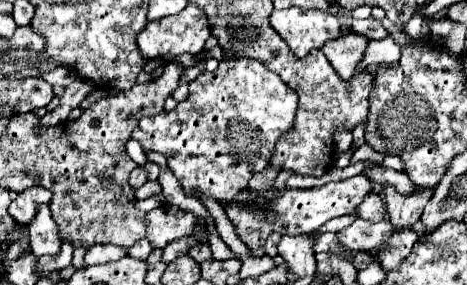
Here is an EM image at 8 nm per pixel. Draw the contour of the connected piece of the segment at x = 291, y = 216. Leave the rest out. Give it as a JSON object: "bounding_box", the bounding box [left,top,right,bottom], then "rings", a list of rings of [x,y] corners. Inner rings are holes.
{"bounding_box":[226,175,372,249],"rings":[[[356,175],[340,183],[326,183],[314,189],[286,189],[280,197],[272,199],[264,209],[246,207],[242,203],[234,203],[226,207],[226,215],[234,223],[240,239],[248,245],[248,249],[258,249],[266,243],[272,233],[280,235],[304,235],[316,231],[332,217],[354,215],[364,197],[372,193],[372,183],[366,175]]]}

